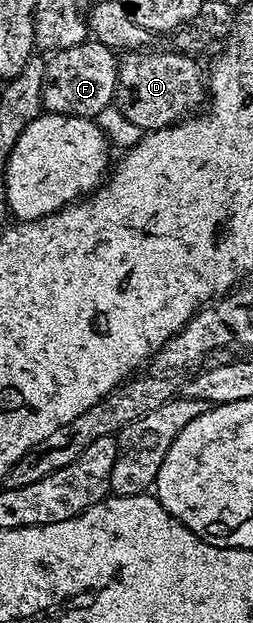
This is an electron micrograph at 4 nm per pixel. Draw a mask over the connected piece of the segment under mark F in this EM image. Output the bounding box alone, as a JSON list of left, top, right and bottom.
[42,40,118,118]

